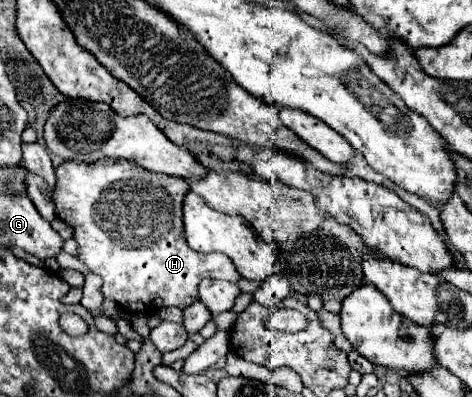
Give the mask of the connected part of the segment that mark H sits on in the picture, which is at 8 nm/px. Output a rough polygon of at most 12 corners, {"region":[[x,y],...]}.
{"region":[[126,159],[56,169],[56,215],[126,313],[188,307],[226,255],[184,241],[188,183]]}

